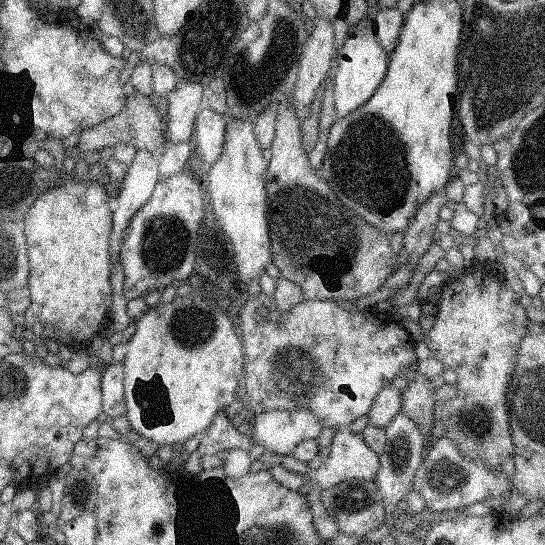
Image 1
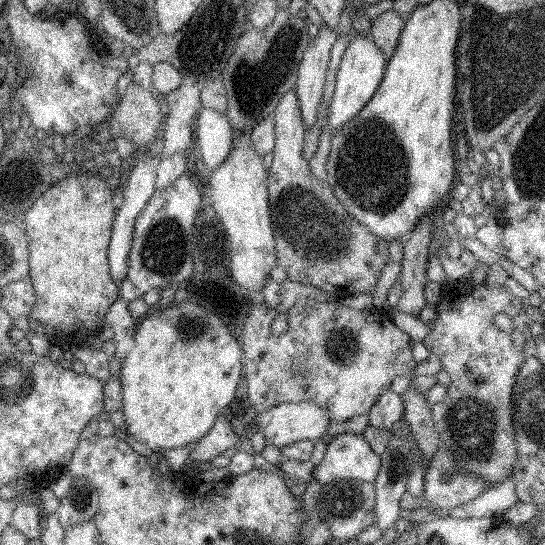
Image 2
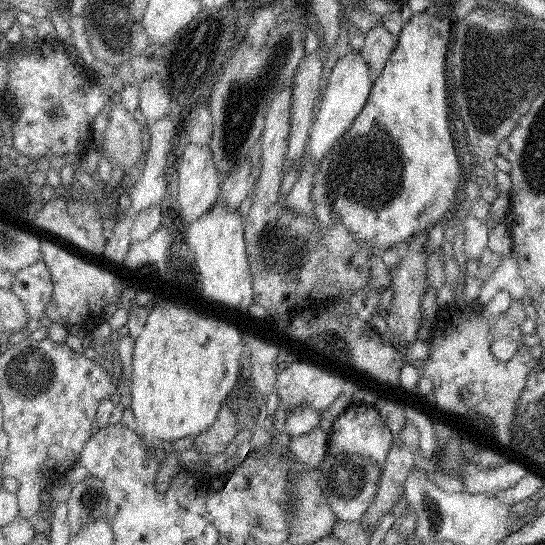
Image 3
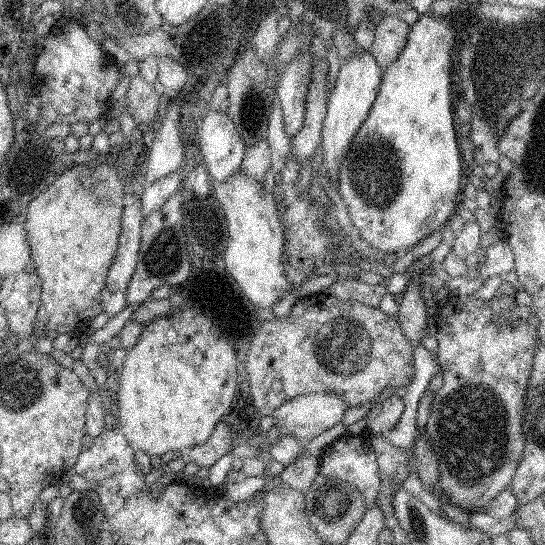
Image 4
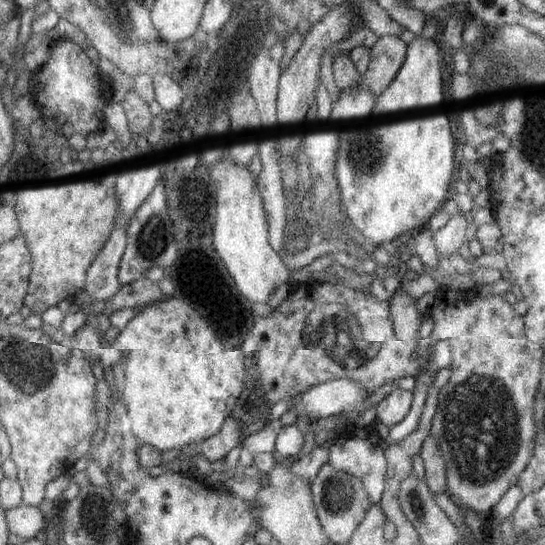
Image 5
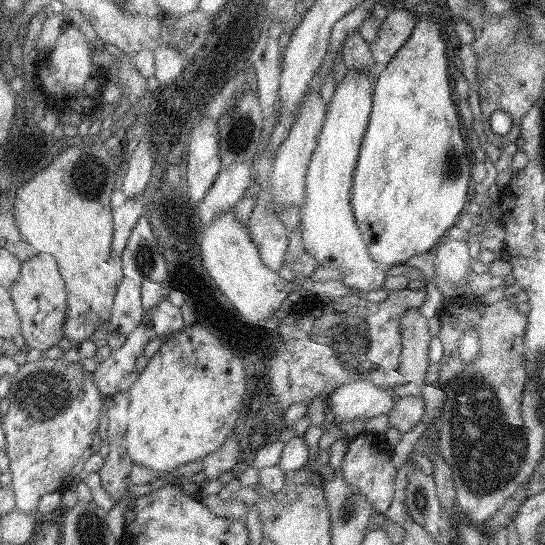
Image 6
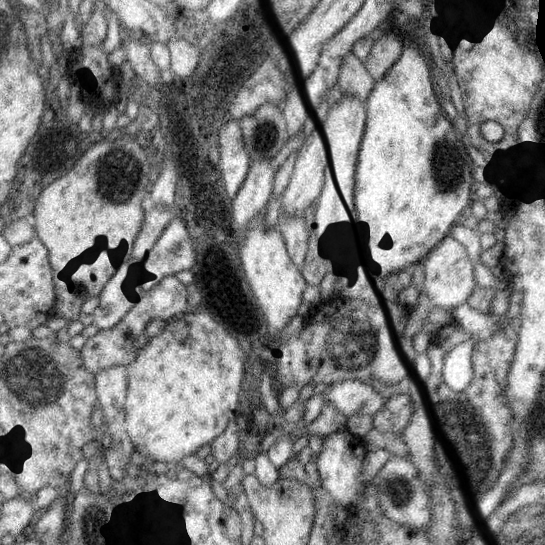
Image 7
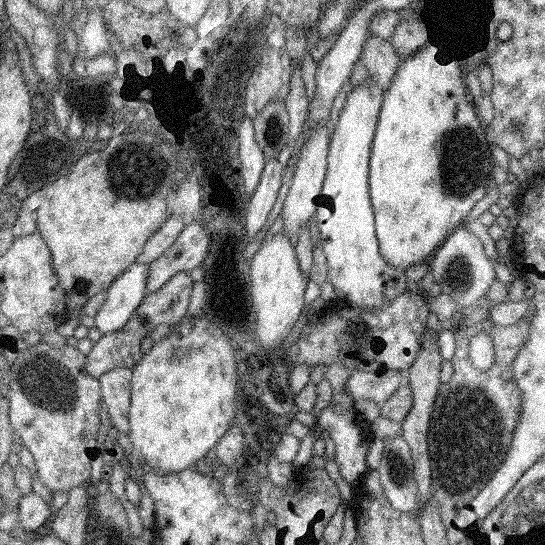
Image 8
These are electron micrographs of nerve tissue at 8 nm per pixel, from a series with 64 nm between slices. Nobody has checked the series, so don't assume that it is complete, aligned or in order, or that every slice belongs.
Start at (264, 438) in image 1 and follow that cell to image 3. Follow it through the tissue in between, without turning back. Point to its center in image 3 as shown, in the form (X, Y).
(316, 383)

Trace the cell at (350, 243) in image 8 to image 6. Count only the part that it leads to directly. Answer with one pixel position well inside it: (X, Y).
(332, 237)

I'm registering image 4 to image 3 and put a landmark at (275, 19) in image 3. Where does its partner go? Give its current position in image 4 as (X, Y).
(280, 15)

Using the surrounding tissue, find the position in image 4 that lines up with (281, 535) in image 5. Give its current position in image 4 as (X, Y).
(273, 541)

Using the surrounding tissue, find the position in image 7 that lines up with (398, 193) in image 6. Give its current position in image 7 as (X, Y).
(394, 189)

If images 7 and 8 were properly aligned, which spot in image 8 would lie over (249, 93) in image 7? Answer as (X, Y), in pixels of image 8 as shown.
(256, 83)

